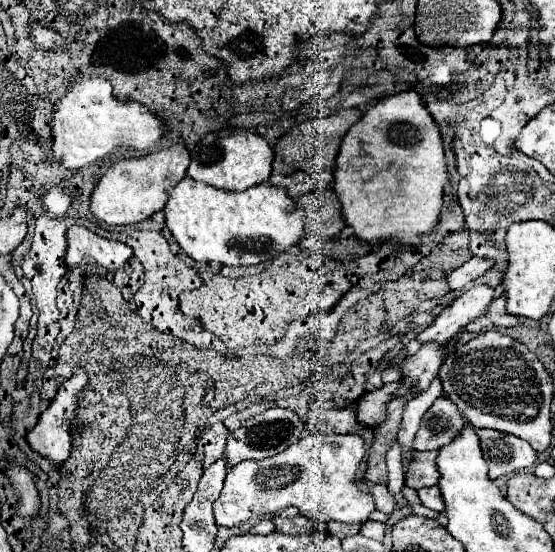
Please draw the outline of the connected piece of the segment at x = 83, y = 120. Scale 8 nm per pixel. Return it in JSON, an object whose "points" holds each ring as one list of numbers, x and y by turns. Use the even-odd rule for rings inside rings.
{"points":[[86,78,76,82,64,98,56,102,56,112,52,120,54,132,54,158,66,168,82,168,104,156,108,156,114,146,126,148,150,148,162,136,160,120,154,118,150,110,136,102,116,100,112,86,104,78]]}

